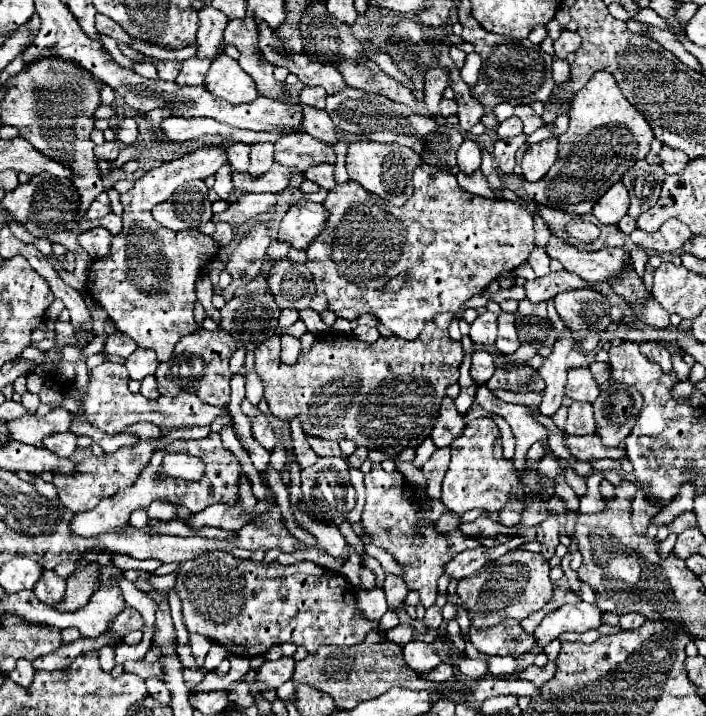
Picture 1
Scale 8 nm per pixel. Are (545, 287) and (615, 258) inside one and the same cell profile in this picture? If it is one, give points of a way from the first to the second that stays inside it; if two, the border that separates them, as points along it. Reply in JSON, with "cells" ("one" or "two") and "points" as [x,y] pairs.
{"cells":"two","points":[[564,270],[569,271],[569,273],[578,275],[581,279],[584,279],[585,281],[591,282],[593,284]]}

